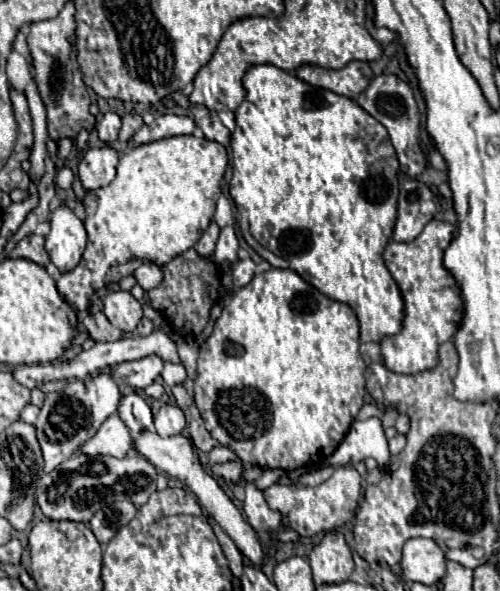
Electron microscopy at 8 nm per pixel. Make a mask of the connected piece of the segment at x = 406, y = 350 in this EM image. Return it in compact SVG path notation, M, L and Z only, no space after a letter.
M431 220L425 230L411 242L389 242L385 248L385 264L391 270L393 278L397 280L403 300L405 300L405 320L403 320L403 330L395 336L389 336L381 342L381 354L385 360L385 366L391 372L397 374L419 374L423 370L435 368L435 364L439 362L437 350L443 342L451 340L461 324L463 318L463 300L461 300L461 290L455 282L455 278L451 276L451 272L447 272L447 268L443 266L443 252L449 246L449 242L455 238L455 224L449 224L445 220Z

